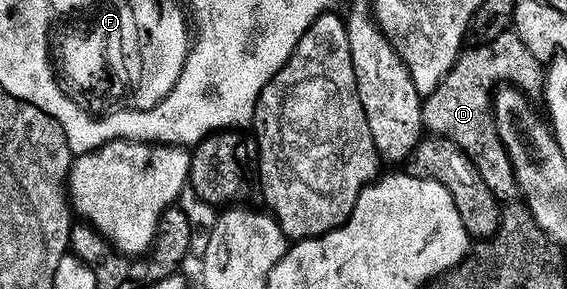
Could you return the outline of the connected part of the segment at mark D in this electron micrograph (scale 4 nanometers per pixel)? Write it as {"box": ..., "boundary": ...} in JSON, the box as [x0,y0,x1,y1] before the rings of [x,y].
{"box":[422,30,544,202],"boundary":[[[508,30],[504,34],[496,34],[496,38],[475,43],[473,46],[475,48],[467,47],[459,52],[458,60],[450,68],[450,73],[435,86],[432,94],[424,97],[422,127],[427,133],[443,136],[456,142],[456,146],[460,146],[460,150],[464,150],[467,158],[474,163],[476,170],[480,170],[480,178],[484,178],[484,182],[488,182],[488,190],[492,190],[494,197],[499,202],[509,202],[519,195],[518,183],[514,177],[506,148],[500,142],[498,131],[494,125],[492,89],[505,82],[507,85],[521,88],[527,94],[541,93],[544,88],[544,64],[543,61],[534,57],[532,50],[528,50],[528,46],[524,46],[524,42],[520,42],[520,38],[513,30]]]}

